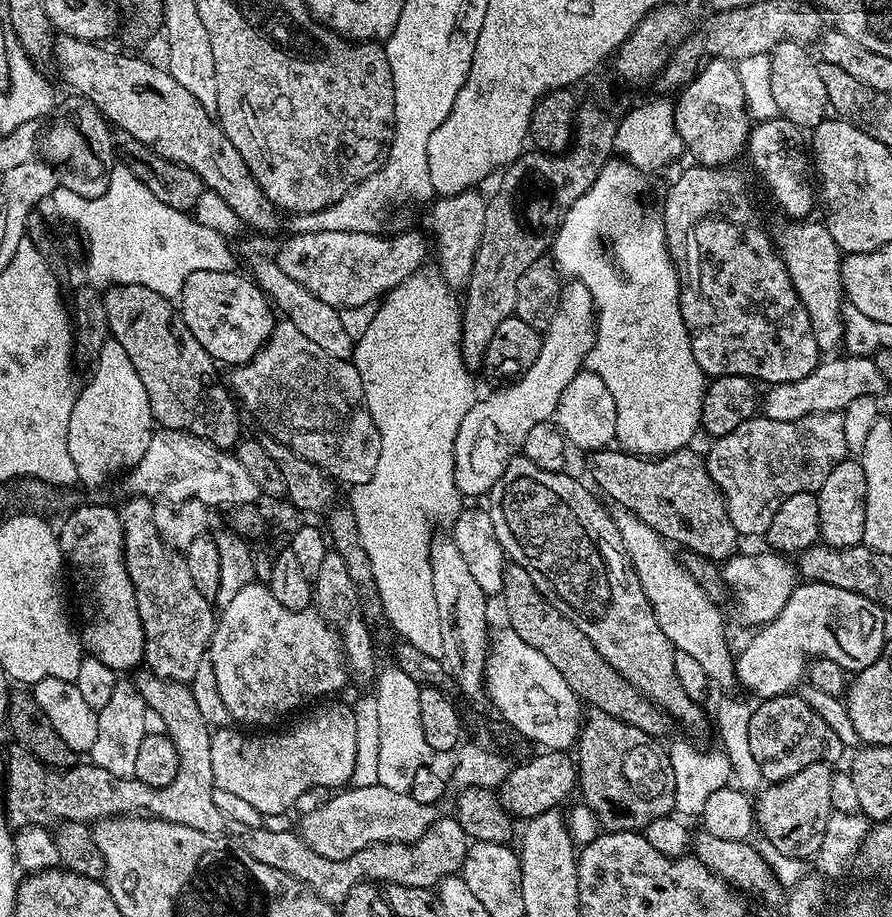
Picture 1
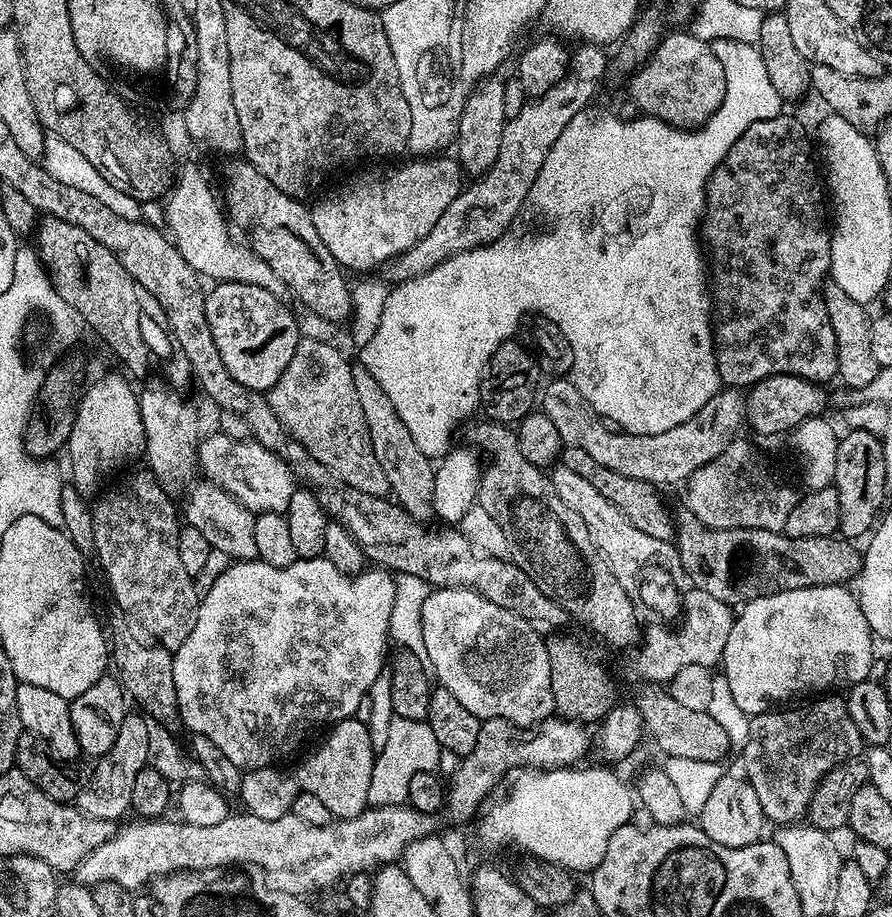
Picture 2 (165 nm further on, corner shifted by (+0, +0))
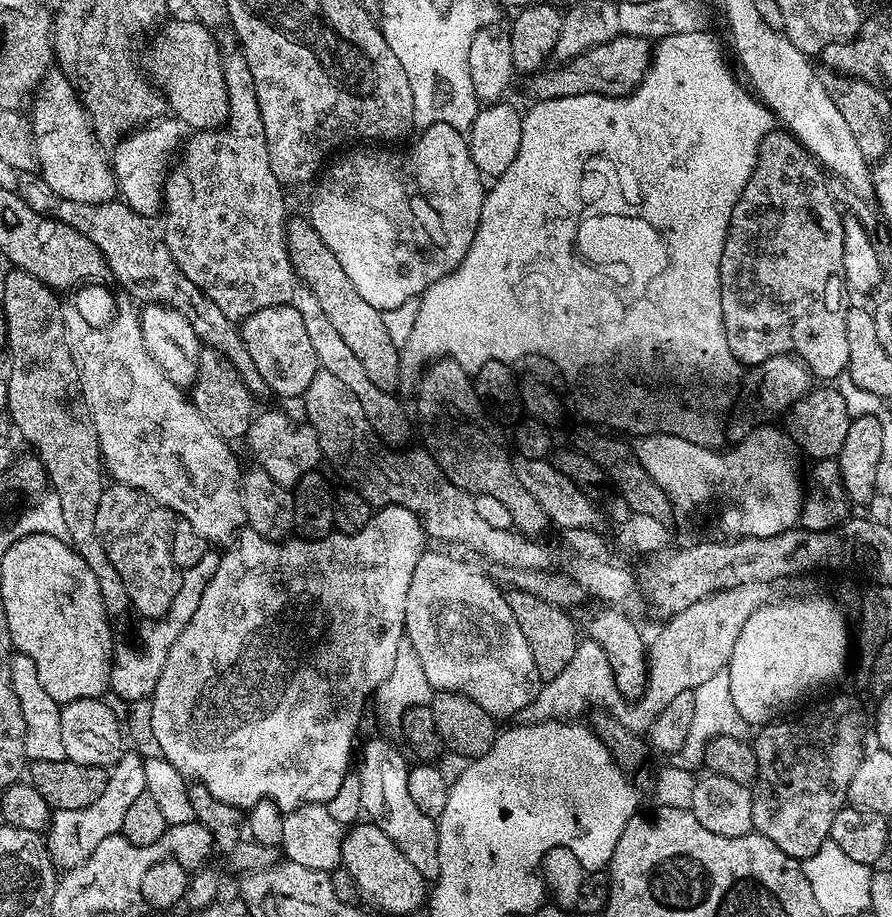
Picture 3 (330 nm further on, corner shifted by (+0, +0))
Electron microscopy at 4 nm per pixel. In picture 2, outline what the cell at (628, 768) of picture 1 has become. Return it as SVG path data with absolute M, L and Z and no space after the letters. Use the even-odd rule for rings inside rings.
M548 636L544 641L546 646L546 658L550 658L550 690L554 694L556 712L561 717L573 722L599 722L610 709L618 703L616 697L616 684L612 676L575 640L572 636Z

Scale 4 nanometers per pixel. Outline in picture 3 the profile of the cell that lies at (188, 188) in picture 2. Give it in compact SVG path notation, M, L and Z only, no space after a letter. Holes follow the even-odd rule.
M159 118L153 120L152 123L147 126L141 126L127 133L127 135L113 147L117 148L114 149L113 152L110 152L112 173L116 176L116 186L119 195L122 197L123 203L131 206L140 216L152 218L155 217L154 214L156 211L156 215L161 211L162 189L166 183L164 163L167 162L168 155L170 155L172 151L175 153L177 149L181 147L182 137L185 135L185 132L185 125L181 124L179 120L175 118Z

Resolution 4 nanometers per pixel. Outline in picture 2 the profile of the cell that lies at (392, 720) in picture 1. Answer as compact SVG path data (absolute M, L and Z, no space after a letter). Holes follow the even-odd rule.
M393 716L386 730L386 746L378 749L374 762L374 774L370 774L369 805L376 808L405 803L410 790L410 778L414 778L414 774L436 772L440 752L438 738L434 738L434 730L428 725L427 720Z

